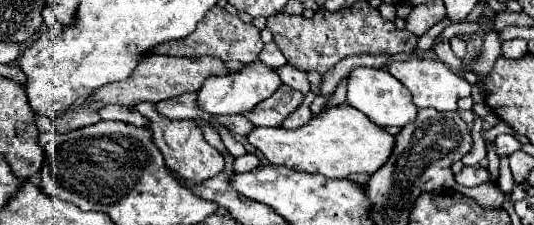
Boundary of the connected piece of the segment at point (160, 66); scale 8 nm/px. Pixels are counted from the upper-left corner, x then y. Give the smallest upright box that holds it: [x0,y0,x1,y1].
[89,54,229,108]

